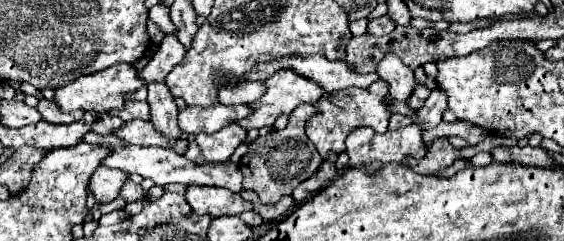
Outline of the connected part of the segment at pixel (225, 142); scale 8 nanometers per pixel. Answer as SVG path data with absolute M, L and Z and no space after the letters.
M230 124L214 134L198 134L196 144L200 146L202 158L206 162L228 162L232 152L248 142L248 132L240 124Z

